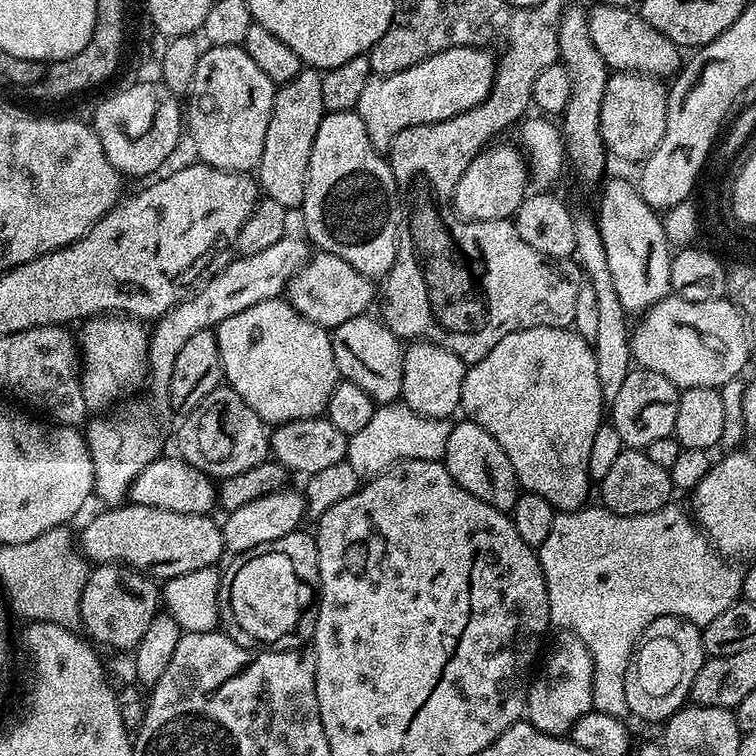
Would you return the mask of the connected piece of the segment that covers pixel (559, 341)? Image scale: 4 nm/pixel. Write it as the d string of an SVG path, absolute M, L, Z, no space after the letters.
M534 326L506 334L506 338L502 338L498 342L498 346L494 346L494 350L490 350L490 354L486 354L486 358L482 358L477 364L467 365L462 382L459 411L464 412L463 415L467 419L473 420L478 426L482 426L482 430L486 430L486 434L491 434L498 441L498 446L502 446L506 458L510 458L510 466L514 466L514 474L524 492L533 492L538 494L538 498L546 498L546 502L550 502L550 506L555 508L557 512L577 512L579 508L585 507L589 503L590 446L594 443L594 434L598 434L598 426L605 419L606 401L598 386L598 366L594 362L592 345L583 336L579 336L575 330L572 328Z

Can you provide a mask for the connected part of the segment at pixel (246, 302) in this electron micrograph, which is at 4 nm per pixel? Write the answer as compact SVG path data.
M286 234L281 240L274 242L274 246L258 254L237 255L236 260L230 261L217 276L209 275L203 281L204 288L198 289L197 292L195 289L191 295L172 307L165 316L155 321L148 337L148 371L154 391L160 394L167 393L174 370L174 358L178 358L178 350L182 350L182 346L186 346L186 342L194 334L198 334L198 330L215 329L216 325L226 318L258 302L275 300L287 289L289 282L292 281L292 275L310 259L309 241L299 239L295 240L292 234Z

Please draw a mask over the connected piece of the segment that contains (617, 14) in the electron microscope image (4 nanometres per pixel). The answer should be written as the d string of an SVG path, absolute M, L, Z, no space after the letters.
M596 2L588 12L588 25L590 38L609 69L617 72L642 72L645 76L657 78L672 78L682 67L681 49L677 48L674 42L670 42L666 34L658 34L658 30L651 28L640 17L639 11Z

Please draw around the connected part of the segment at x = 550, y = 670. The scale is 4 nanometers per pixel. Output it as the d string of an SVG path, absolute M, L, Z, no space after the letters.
M561 635L561 640L552 648L548 657L543 657L539 665L540 673L528 685L528 702L526 705L527 723L540 732L551 736L564 736L571 733L574 722L582 718L582 714L593 711L592 679L594 666L590 658L590 650L586 650L577 636Z

